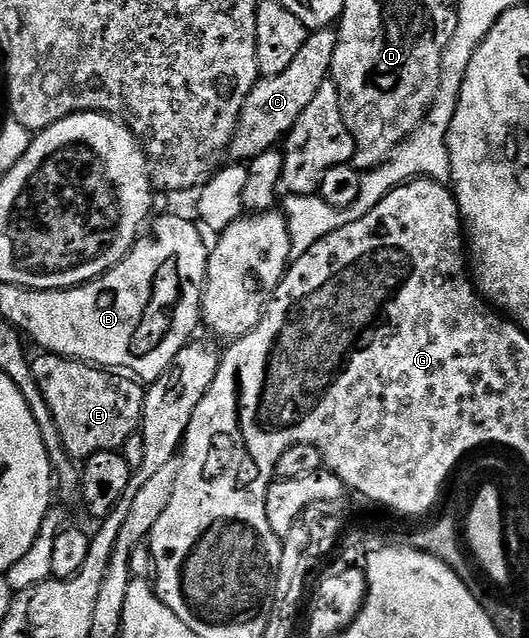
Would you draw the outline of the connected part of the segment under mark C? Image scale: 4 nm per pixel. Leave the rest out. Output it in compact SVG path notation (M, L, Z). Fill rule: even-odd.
M333 29L313 31L307 37L304 48L296 52L296 60L288 64L284 72L271 78L259 77L252 88L248 100L238 117L238 131L230 142L229 157L234 160L249 160L275 149L290 133L291 128L300 120L300 112L308 108L312 96L330 78L332 56L336 52L338 35Z

